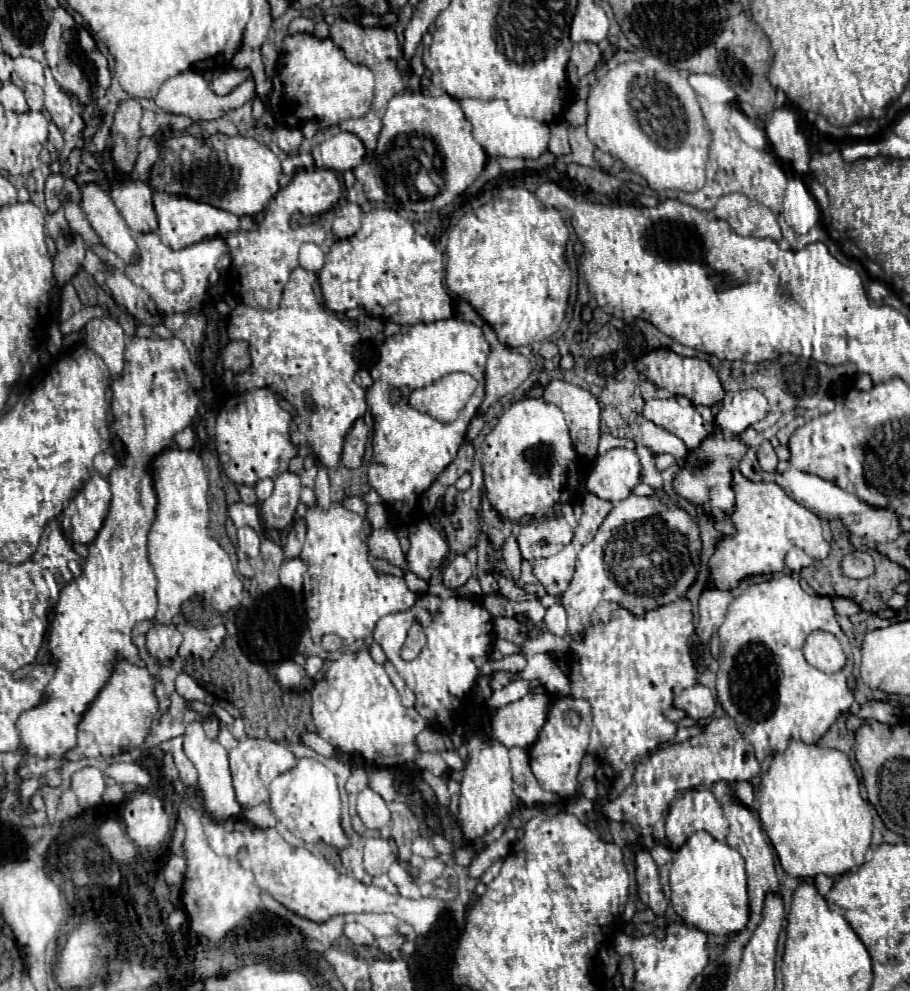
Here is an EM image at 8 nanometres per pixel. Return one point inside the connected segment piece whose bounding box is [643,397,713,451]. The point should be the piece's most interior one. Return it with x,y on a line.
683,420

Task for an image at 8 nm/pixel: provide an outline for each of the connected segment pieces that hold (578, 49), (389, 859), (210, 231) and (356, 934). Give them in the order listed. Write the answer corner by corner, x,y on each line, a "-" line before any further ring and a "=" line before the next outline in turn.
577,43
571,51
571,61
579,71
579,77
583,77
591,73
601,61
601,49
595,43
=
369,837
365,841
365,857
363,867
369,875
383,875
389,871
389,865
397,861
397,855
393,853
393,847
387,839
381,837
=
153,191
153,205
157,211
157,219
159,219
159,237
161,241
171,247
171,249
183,249
191,243
197,243
205,237
213,237
219,235
223,231
237,231
239,229
239,217
217,209
213,205
207,203
199,203
175,193
167,193
167,191
=
345,923
343,933
355,943
355,945
371,945
375,941
375,937
359,923

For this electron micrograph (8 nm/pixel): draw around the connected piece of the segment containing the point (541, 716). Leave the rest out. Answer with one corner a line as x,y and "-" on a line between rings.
525,695
517,703
511,703
499,711
495,711
491,735
499,739
505,747
523,747
535,743
539,729
545,723
547,709
551,703
551,695

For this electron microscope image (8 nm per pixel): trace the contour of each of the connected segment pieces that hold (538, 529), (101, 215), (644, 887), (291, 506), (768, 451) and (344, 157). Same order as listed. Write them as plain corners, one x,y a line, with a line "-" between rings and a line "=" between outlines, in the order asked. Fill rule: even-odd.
531,521
531,523
527,523
523,529
521,529
521,533
519,533
519,549
521,549
521,555
523,555
523,559
527,559
527,561
535,561
535,555
533,555
533,549
535,549
535,545
539,543
539,541
543,541
545,539
545,525
541,525
539,521
=
97,183
81,185
81,209
91,223
93,231
99,235
101,243
125,259
125,263
135,263
139,253
135,245
133,231
127,227
117,207
113,205
109,193
=
639,851
637,855
637,885
639,885
641,901
649,905
657,915
663,915
667,909
667,901
659,885
657,865
647,851
=
285,471
275,479
275,489
261,505
261,519
267,529
285,529
295,515
299,505
301,479
299,475
=
763,441
763,445
757,451
757,459
763,471
775,471
777,469
777,453
769,441
=
341,131
315,147
315,165
331,171
353,171
365,161
365,145
349,131

